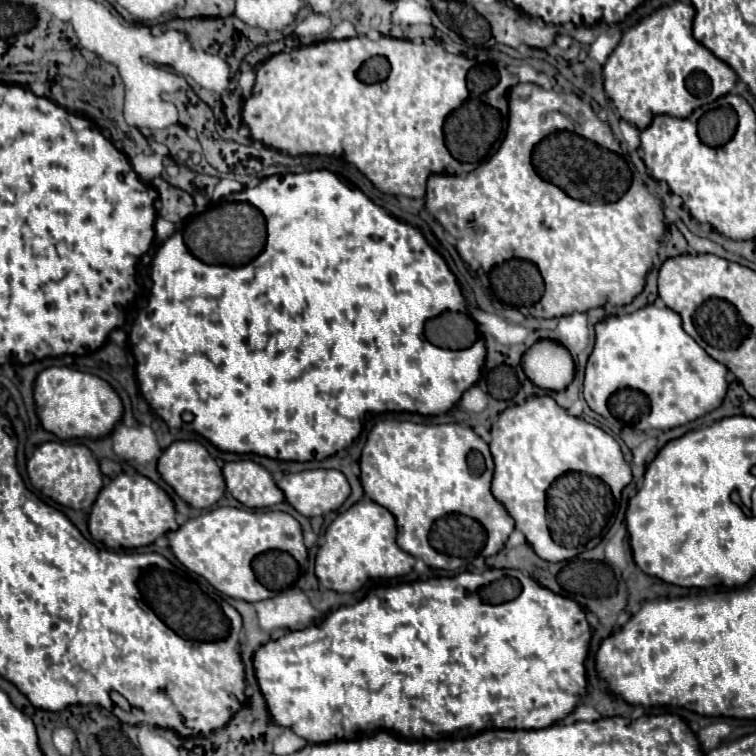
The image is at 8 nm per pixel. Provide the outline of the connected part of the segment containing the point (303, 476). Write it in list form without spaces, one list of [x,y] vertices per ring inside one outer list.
[[[339,470],[285,474],[277,484],[285,492],[285,500],[307,518],[339,510],[351,492],[345,474]]]

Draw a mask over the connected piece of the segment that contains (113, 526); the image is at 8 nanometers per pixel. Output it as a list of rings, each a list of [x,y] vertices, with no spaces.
[[[141,474],[115,476],[111,484],[99,492],[89,516],[89,532],[93,540],[101,542],[111,550],[143,548],[153,544],[159,536],[177,528],[179,526],[175,522],[175,502],[153,480]]]

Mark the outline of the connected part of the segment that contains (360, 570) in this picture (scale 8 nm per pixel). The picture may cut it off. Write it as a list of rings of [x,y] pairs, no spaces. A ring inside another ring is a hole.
[[[373,500],[357,502],[347,512],[339,514],[325,532],[325,544],[319,548],[315,560],[315,574],[321,586],[335,592],[357,592],[369,580],[389,580],[409,574],[415,558],[401,550],[395,538],[395,516],[387,508]]]

